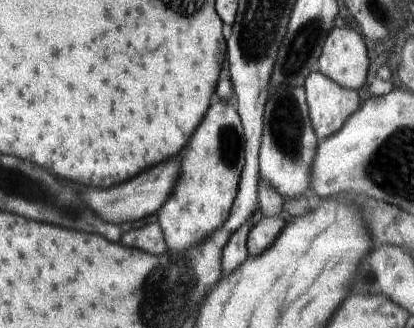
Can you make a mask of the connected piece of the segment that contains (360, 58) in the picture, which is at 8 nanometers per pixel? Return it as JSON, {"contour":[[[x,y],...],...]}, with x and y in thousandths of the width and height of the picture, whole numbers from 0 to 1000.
{"contour":[[[807,82],[787,110],[768,183],[778,226],[838,274],[865,274],[889,235],[889,149],[850,85]]]}

